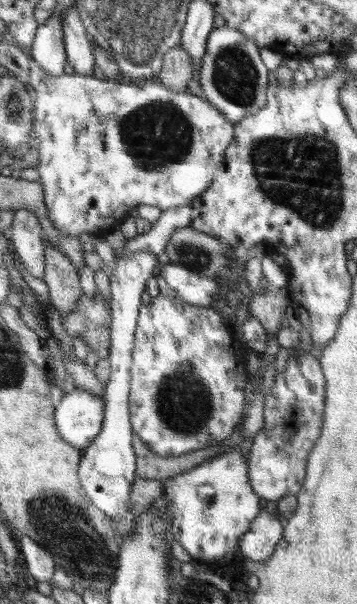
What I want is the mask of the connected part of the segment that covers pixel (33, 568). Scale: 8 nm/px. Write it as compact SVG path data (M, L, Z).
M24 535L20 537L20 552L23 553L29 574L36 581L49 582L57 567L54 556Z

